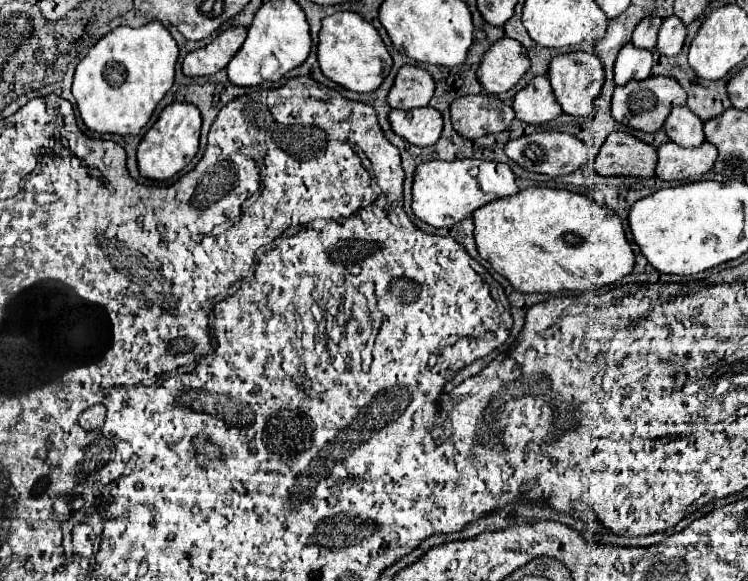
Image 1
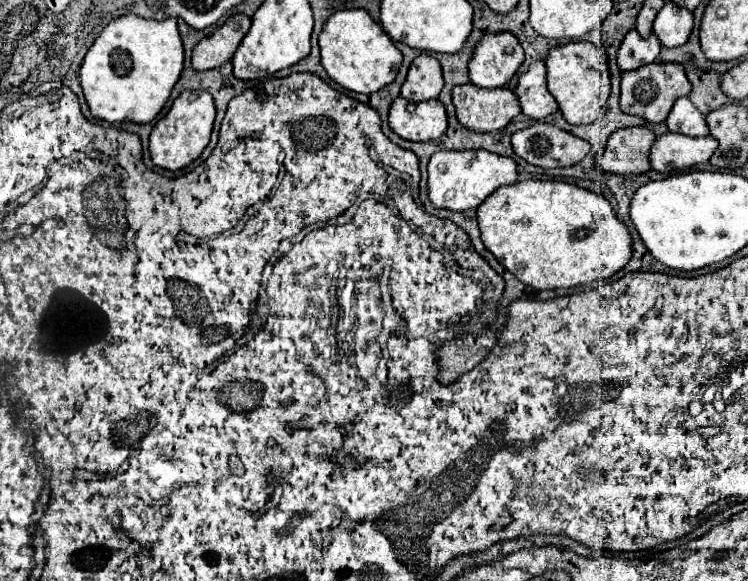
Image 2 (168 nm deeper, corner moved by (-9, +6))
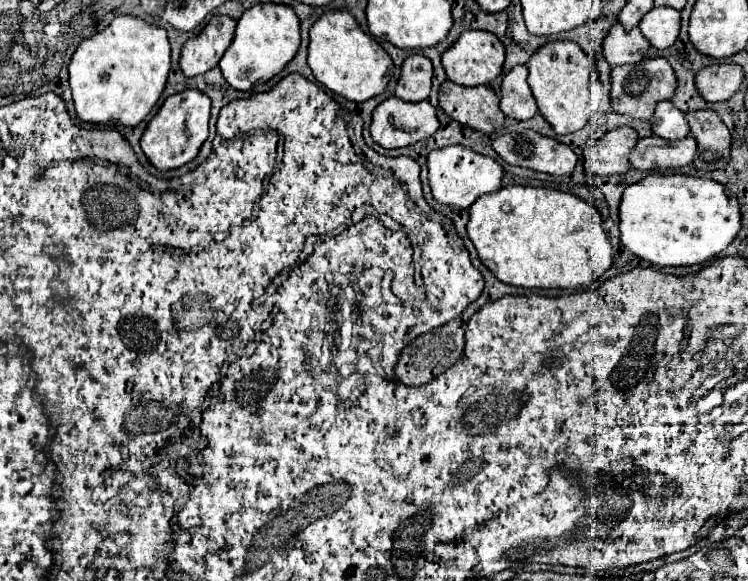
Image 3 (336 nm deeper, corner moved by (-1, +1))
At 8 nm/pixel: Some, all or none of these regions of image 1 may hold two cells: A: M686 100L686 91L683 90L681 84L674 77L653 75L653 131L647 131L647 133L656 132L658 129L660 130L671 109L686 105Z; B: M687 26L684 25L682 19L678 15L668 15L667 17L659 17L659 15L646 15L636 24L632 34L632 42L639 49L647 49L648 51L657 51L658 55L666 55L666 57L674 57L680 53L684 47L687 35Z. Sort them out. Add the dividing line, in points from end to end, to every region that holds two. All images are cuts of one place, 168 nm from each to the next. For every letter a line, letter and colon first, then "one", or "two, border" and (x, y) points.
A: one
B: two, border (662, 18), (655, 39), (655, 50)

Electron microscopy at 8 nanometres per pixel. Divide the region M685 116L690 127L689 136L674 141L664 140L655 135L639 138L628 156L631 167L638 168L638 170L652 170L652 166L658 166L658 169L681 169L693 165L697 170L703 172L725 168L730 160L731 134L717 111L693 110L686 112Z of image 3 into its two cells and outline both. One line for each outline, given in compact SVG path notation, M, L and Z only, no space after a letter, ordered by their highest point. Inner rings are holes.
M693 110L685 113L689 135L696 140L697 151L691 165L710 172L725 168L730 160L731 134L715 110Z
M655 135L639 138L628 156L631 167L638 170L652 170L652 166L681 169L691 165L697 151L692 135L681 140L664 140Z

